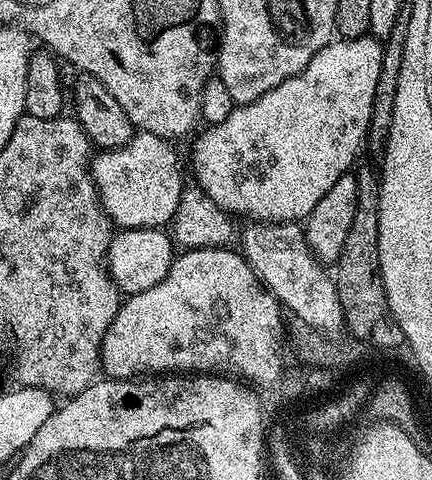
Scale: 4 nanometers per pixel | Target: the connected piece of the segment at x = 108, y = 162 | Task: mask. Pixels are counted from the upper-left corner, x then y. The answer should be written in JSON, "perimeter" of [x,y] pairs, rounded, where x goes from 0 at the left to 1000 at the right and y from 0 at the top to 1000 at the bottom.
{"perimeter":[[[317,271],[282,308],[234,313],[213,327],[211,356],[215,381],[225,388],[225,413],[243,431],[243,444],[252,448],[255,460],[273,477],[359,475],[370,467],[370,458],[387,463],[400,454],[424,398],[419,342],[410,335],[410,317],[400,306],[403,302],[375,283]]]}

